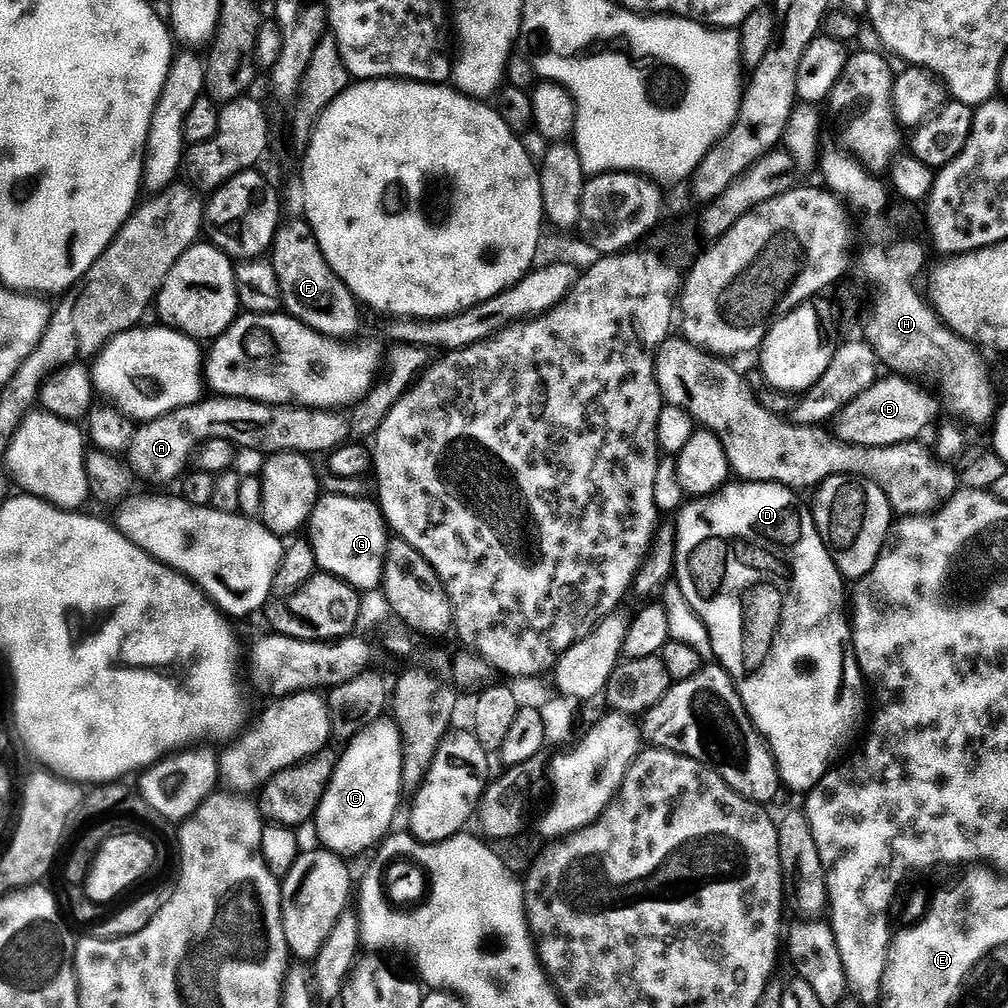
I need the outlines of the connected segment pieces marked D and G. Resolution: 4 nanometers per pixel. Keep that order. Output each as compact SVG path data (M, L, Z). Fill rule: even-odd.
M729 482L724 485L718 492L712 493L710 496L699 497L697 508L684 508L680 512L680 517L676 520L676 552L680 556L688 556L688 572L684 572L680 576L680 592L679 595L690 605L692 611L699 616L700 620L706 627L712 624L712 628L708 631L708 637L712 640L712 656L718 661L720 667L724 668L732 681L736 684L736 689L740 691L742 702L746 706L746 710L751 714L752 721L756 723L756 729L762 733L767 741L768 747L772 749L772 755L776 757L776 765L780 767L780 778L785 789L793 788L796 792L807 794L812 789L820 785L821 778L826 775L828 769L833 767L836 755L847 746L852 740L852 735L856 732L856 723L860 720L860 707L864 704L864 692L866 693L866 681L860 674L860 663L856 660L856 649L852 646L852 626L850 623L849 613L846 611L846 592L844 596L844 587L846 581L840 575L838 566L834 562L831 552L828 550L825 537L822 535L819 526L813 516L813 509L808 504L804 505L799 500L797 493L793 489L787 488L784 484L753 484L751 482Z
M321 495L312 512L310 529L312 528L311 547L316 554L316 564L321 573L336 576L345 580L349 586L361 594L367 594L381 587L384 583L385 565L388 563L390 549L390 529L388 521L384 519L379 503L375 499L359 500L356 496L328 496Z

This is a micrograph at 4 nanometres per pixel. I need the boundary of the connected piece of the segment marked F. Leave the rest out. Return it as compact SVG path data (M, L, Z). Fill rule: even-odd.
M290 218L281 223L272 243L270 263L277 272L283 311L300 320L308 328L322 330L323 336L352 338L360 328L361 305L355 294L345 286L334 272L326 254L320 249L318 238L304 218Z

